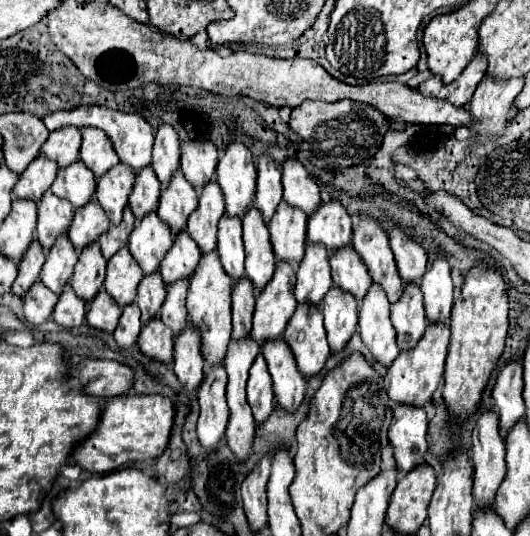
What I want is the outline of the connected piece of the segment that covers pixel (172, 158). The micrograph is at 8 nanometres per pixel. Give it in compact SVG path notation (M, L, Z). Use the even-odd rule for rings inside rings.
M160 125L154 137L152 169L162 185L168 185L174 169L180 167L180 137L172 125Z

